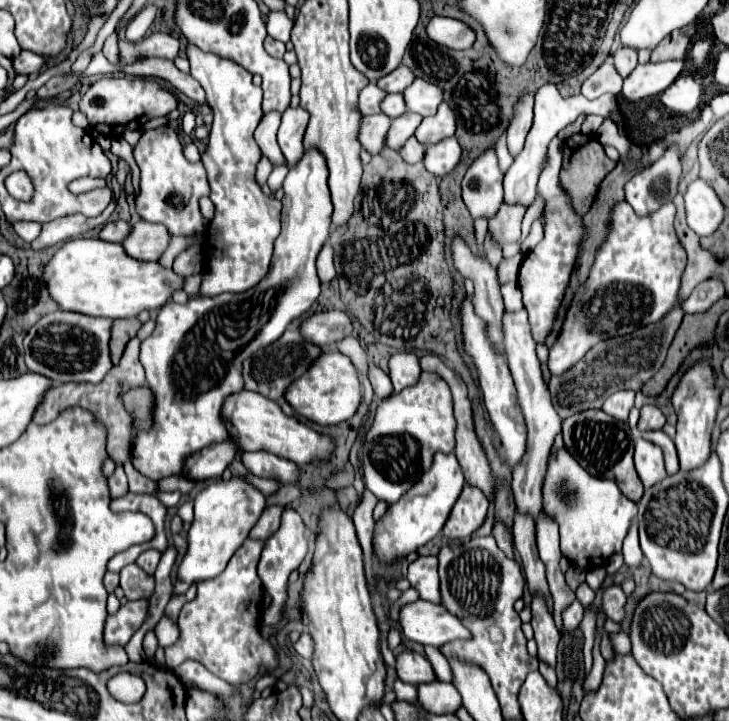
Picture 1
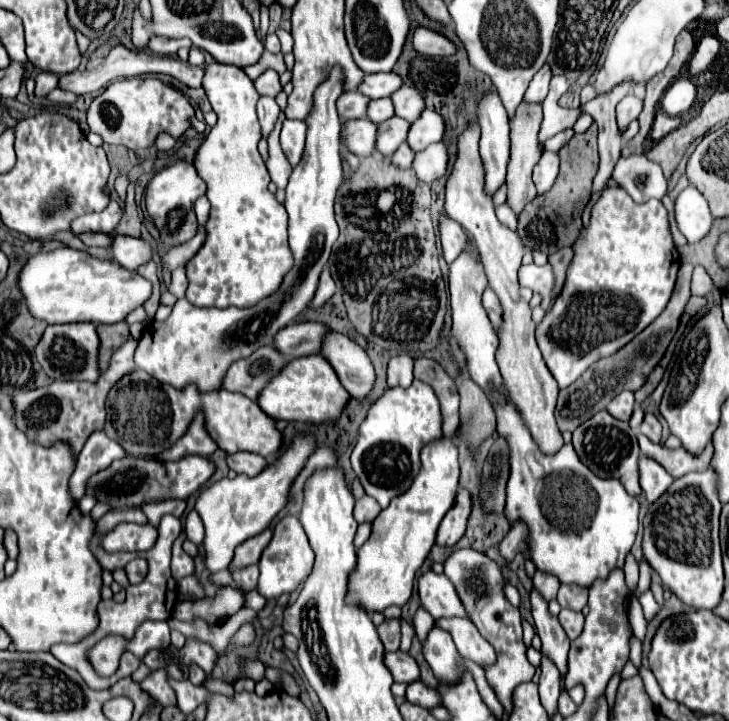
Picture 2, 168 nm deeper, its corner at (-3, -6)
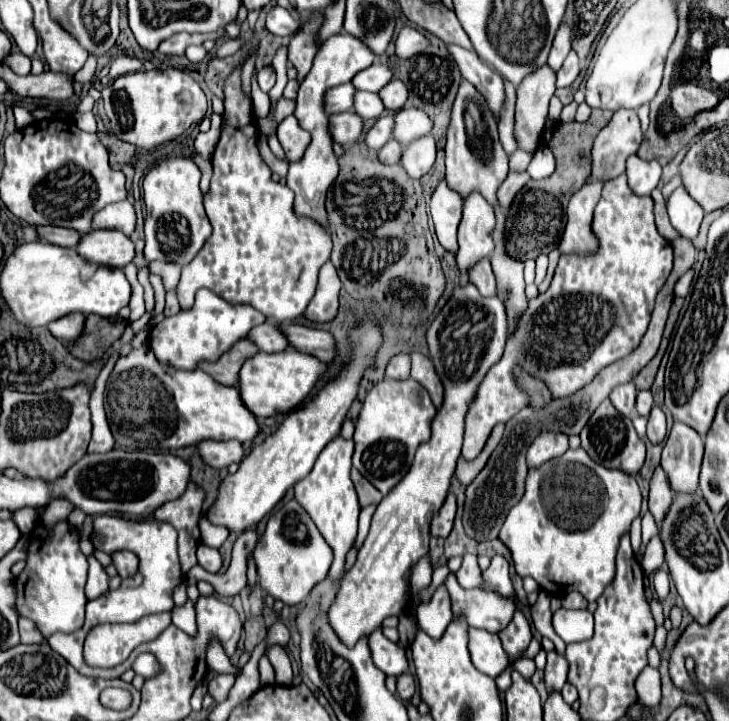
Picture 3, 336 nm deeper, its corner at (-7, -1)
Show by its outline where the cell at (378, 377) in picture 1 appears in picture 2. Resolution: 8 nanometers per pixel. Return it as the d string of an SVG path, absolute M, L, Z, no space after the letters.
M333 332L333 336L327 336L321 354L329 358L341 384L353 398L365 398L373 390L375 368L367 352L357 342L353 342L345 334Z

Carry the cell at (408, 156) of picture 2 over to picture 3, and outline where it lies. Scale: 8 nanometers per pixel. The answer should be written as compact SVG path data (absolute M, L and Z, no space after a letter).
M389 139L389 141L381 147L381 151L379 151L377 155L379 155L379 161L381 161L381 163L391 165L391 163L399 163L399 159L401 159L401 157L399 157L401 151L403 151L403 147L397 145L395 139Z

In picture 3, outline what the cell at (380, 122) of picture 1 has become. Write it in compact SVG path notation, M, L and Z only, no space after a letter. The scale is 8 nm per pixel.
M337 113L329 117L329 133L335 143L355 143L357 137L361 135L363 123L357 113Z

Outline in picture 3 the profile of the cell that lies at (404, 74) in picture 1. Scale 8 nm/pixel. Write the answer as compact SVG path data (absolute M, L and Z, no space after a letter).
M375 61L369 69L363 69L361 73L357 73L357 77L353 77L353 85L359 89L359 91L371 91L371 93L377 93L379 89L383 89L389 81L393 79L393 73L387 65Z

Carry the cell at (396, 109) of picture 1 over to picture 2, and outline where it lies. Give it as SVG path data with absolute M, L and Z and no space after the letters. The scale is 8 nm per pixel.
M381 98L381 100L371 100L369 102L367 118L373 120L375 124L385 122L385 120L389 120L393 116L395 116L395 110L393 110L393 100L391 98Z

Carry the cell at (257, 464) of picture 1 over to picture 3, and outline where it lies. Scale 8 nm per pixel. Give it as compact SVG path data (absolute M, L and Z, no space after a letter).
M201 441L197 445L199 457L203 459L205 465L223 469L229 467L231 463L239 463L243 459L243 447L239 441Z

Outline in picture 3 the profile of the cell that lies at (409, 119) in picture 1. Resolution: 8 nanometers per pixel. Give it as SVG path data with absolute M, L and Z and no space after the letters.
M393 113L379 117L373 127L365 133L365 145L369 145L369 149L379 151L389 139L391 139L391 129L393 129Z

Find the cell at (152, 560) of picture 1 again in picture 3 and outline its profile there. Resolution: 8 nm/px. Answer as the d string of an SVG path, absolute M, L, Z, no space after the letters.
M117 551L117 553L111 553L111 559L113 559L113 565L119 573L121 579L125 577L131 577L137 573L137 565L139 565L139 559L135 553L131 551Z

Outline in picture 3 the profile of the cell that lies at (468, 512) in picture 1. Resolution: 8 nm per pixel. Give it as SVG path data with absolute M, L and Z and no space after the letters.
M449 493L447 499L445 499L445 503L441 505L441 509L437 511L437 515L431 521L431 535L435 535L435 537L447 537L451 533L451 529L453 529L455 511L457 511L455 495Z

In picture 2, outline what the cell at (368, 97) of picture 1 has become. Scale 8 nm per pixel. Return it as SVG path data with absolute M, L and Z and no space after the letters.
M345 92L337 100L337 110L341 120L353 120L353 118L365 118L365 110L369 106L369 98L361 92Z

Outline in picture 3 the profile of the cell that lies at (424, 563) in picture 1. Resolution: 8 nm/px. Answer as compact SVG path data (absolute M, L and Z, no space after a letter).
M453 573L447 577L445 585L453 601L453 613L463 613L471 627L499 633L513 619L515 603L509 597L501 597L497 593L487 593L481 589L461 589Z

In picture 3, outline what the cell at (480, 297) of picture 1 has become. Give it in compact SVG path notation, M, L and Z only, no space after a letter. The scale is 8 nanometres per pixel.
M441 179L431 197L431 217L435 223L435 235L439 243L453 253L455 253L457 225L461 221L461 207L463 207L461 195L449 189L447 181Z

